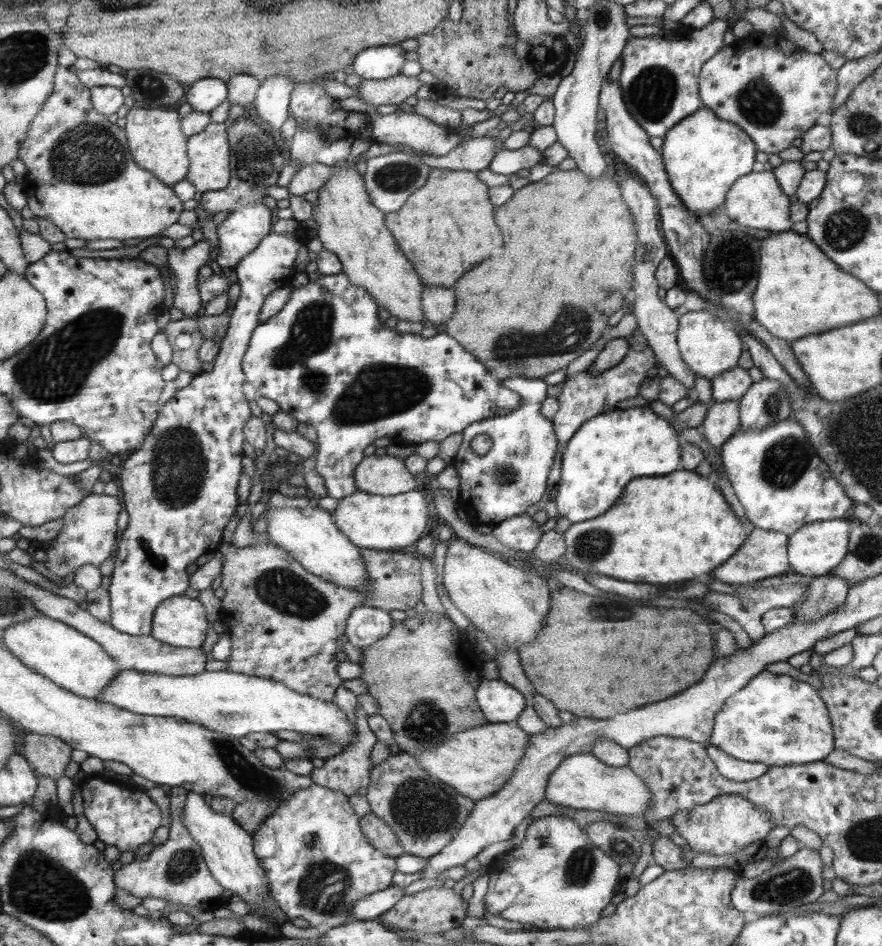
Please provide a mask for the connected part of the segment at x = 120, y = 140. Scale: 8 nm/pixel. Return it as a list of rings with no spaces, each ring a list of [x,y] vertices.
[[[61,66],[57,70],[53,92],[50,93],[50,96],[47,96],[46,102],[44,102],[42,109],[38,112],[38,115],[31,123],[30,129],[27,131],[26,139],[22,142],[21,160],[28,167],[26,176],[24,176],[24,182],[21,183],[23,193],[28,201],[28,208],[33,212],[36,219],[43,218],[53,222],[66,234],[67,238],[80,239],[82,242],[90,240],[144,240],[148,239],[148,236],[157,236],[164,228],[174,224],[178,220],[180,212],[182,212],[182,202],[178,200],[174,190],[162,183],[152,172],[142,168],[137,160],[133,158],[125,130],[122,130],[116,124],[112,124],[112,122],[108,122],[108,118],[93,107],[92,90],[80,82],[78,75],[72,67]]]

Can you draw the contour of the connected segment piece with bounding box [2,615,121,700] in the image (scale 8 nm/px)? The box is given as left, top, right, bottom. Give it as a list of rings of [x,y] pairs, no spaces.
[[[45,615],[33,616],[6,629],[2,639],[26,667],[82,698],[98,700],[106,685],[121,672],[118,663],[97,640],[70,627],[68,623]]]

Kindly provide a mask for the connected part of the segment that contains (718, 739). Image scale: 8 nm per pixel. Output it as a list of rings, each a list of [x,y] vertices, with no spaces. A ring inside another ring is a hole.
[[[764,669],[725,702],[724,708],[717,714],[709,743],[744,762],[761,762],[770,767],[810,764],[824,760],[834,750],[832,726],[828,704],[816,688],[808,682],[792,680],[788,674],[773,674]]]

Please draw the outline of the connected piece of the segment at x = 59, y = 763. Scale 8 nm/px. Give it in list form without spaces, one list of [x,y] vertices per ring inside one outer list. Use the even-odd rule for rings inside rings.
[[[26,732],[22,742],[22,755],[33,770],[54,780],[64,775],[72,751],[70,743],[54,736]]]

